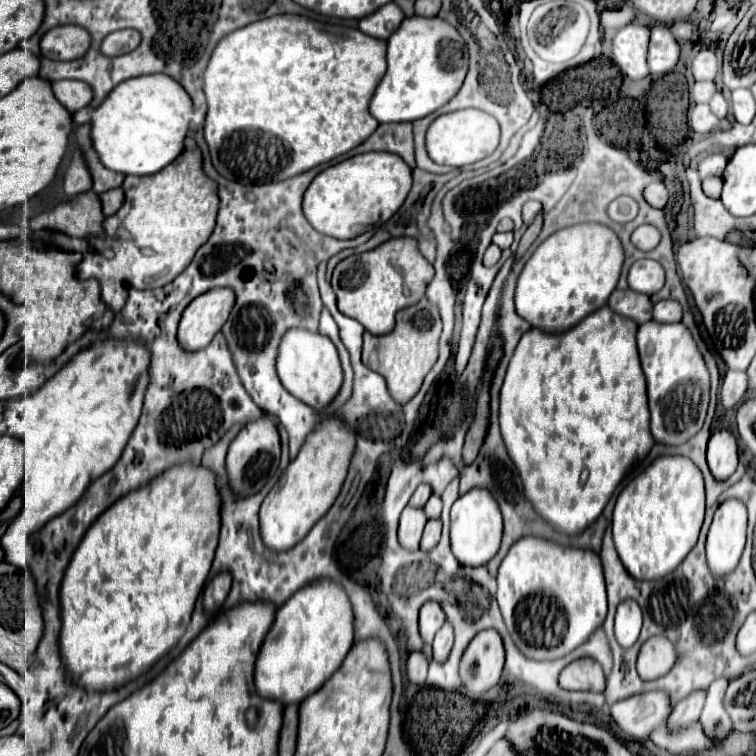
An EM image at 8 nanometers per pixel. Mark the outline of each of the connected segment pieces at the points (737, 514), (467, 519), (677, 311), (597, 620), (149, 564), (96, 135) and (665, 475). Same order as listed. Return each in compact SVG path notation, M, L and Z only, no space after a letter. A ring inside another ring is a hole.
M732 498L718 506L706 540L708 566L714 576L726 576L736 568L746 544L746 522L744 502Z
M472 488L464 496L460 496L450 512L452 528L450 528L450 542L454 556L466 566L484 566L492 560L500 548L502 540L502 514L498 502L490 496L484 488Z
M660 300L654 306L654 320L656 322L680 322L682 306L676 300Z
M524 536L500 564L496 598L508 632L524 656L532 660L564 658L584 644L606 618L606 586L600 556L592 550ZM548 596L566 612L566 632L554 632L554 612L550 606L542 608L542 600L548 600Z
M178 464L150 484L128 492L98 516L74 552L60 586L60 652L72 680L86 690L122 686L146 672L182 638L218 546L220 502L214 472L194 464Z
M166 74L130 78L118 84L92 114L92 140L102 164L122 174L156 174L184 148L192 120L192 98L184 86Z
M660 456L618 496L612 534L618 556L630 576L654 580L670 574L694 548L704 522L704 480L686 456Z

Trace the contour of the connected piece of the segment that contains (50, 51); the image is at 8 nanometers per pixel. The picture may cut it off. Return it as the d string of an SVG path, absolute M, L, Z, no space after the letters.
M58 26L46 32L40 42L42 56L50 60L76 60L90 48L90 34L78 26Z

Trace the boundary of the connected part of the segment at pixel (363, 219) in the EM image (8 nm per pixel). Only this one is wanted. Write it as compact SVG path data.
M366 152L322 170L304 194L304 216L322 234L348 240L384 224L404 204L412 186L410 166L390 152Z

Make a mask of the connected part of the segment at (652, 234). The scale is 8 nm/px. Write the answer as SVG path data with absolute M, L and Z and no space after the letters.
M650 224L646 226L638 226L632 234L632 244L640 250L654 250L660 244L662 234L658 234L658 230Z

